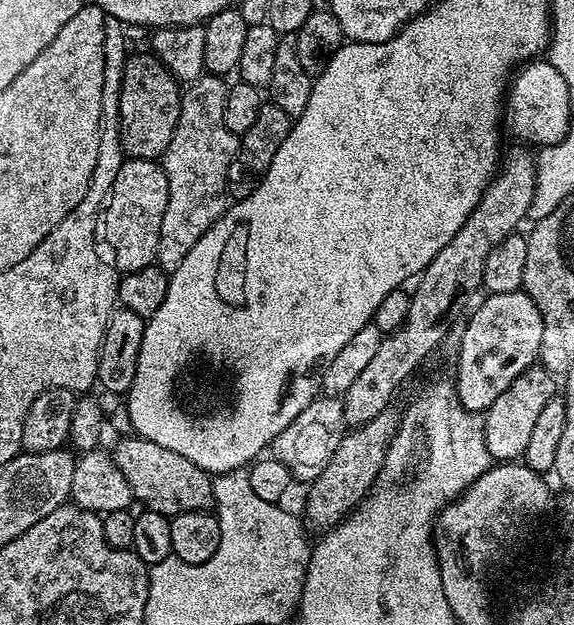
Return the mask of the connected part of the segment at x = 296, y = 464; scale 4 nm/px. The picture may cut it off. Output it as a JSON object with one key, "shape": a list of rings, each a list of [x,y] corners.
{"shape":[[[318,395],[294,420],[289,421],[280,429],[281,432],[273,440],[272,459],[283,462],[292,474],[294,481],[311,482],[327,470],[327,462],[331,462],[339,442],[347,435],[344,418],[344,406],[336,396]]]}

